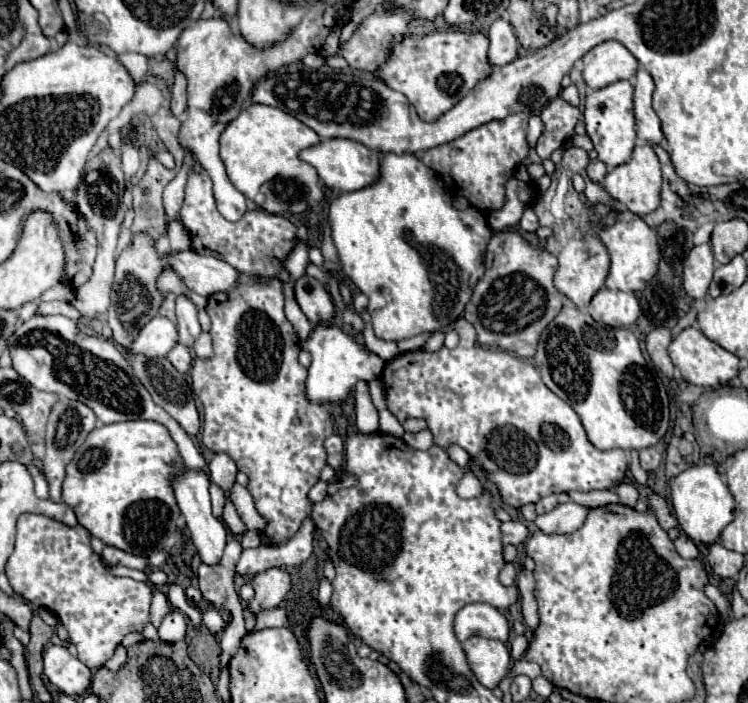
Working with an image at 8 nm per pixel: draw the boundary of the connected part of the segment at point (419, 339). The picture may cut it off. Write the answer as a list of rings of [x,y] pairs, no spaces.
[[[420,333],[420,335],[416,335],[416,337],[410,337],[410,339],[404,339],[404,341],[400,341],[398,343],[398,349],[400,349],[400,353],[404,353],[404,351],[416,351],[416,349],[420,349],[426,341],[428,341],[428,337],[430,337],[432,333]]]

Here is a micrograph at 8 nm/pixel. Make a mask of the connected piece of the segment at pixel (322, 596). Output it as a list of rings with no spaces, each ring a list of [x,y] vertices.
[[[322,578],[318,590],[318,601],[322,607],[326,607],[330,603],[330,595],[332,595],[332,584],[326,578]]]

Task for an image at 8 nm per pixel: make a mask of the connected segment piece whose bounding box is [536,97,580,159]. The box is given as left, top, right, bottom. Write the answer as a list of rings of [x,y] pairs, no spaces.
[[[562,97],[552,99],[540,113],[544,121],[544,133],[538,139],[536,153],[540,159],[550,159],[550,155],[560,149],[572,135],[574,135],[574,125],[578,119],[580,111],[572,105],[568,105]]]

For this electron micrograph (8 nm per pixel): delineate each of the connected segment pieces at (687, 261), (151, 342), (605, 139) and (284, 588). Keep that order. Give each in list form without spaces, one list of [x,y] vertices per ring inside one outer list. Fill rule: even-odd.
[[[698,245],[683,260],[682,286],[692,299],[704,299],[714,273],[714,257],[710,245]]]
[[[166,317],[150,319],[132,341],[130,353],[146,357],[166,357],[168,351],[178,343],[176,325]]]
[[[616,81],[608,87],[592,91],[586,97],[586,109],[584,109],[586,133],[592,139],[594,149],[598,151],[598,159],[604,161],[608,167],[626,163],[634,149],[636,119],[634,119],[634,109],[632,109],[632,93],[634,89],[630,81]]]
[[[268,569],[262,571],[258,575],[254,575],[252,579],[248,579],[248,583],[254,589],[254,599],[248,601],[248,609],[258,615],[264,609],[274,609],[282,603],[282,599],[286,597],[286,593],[290,591],[290,575],[282,569]]]

